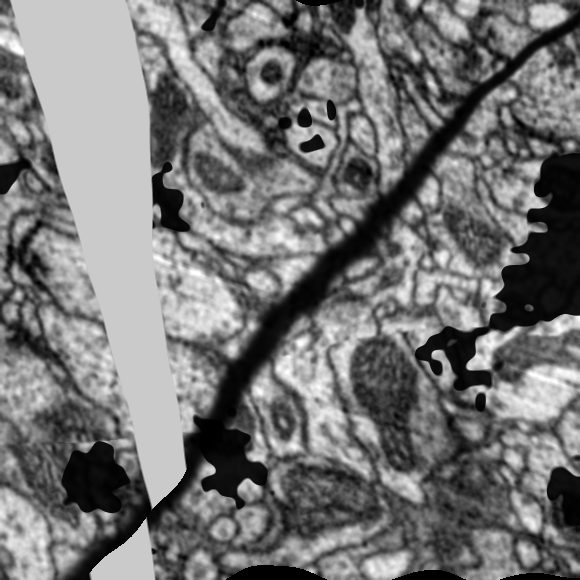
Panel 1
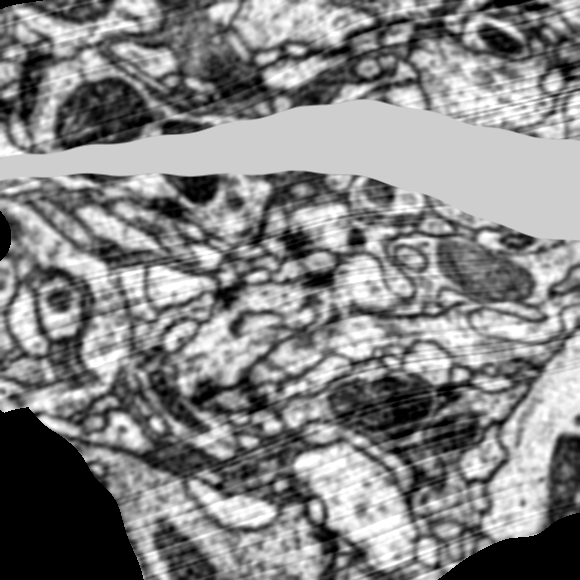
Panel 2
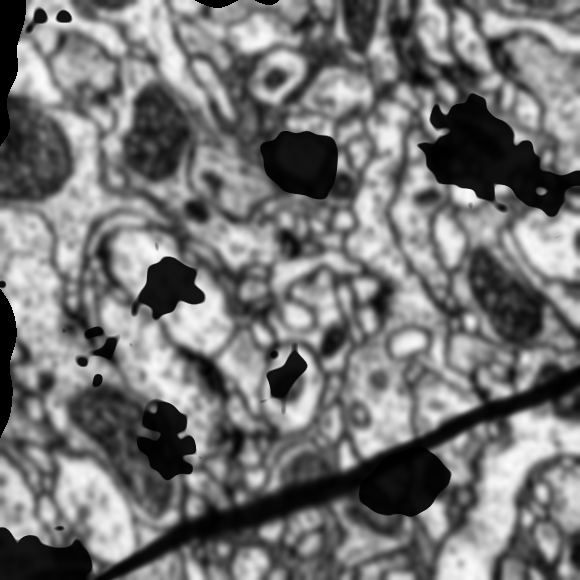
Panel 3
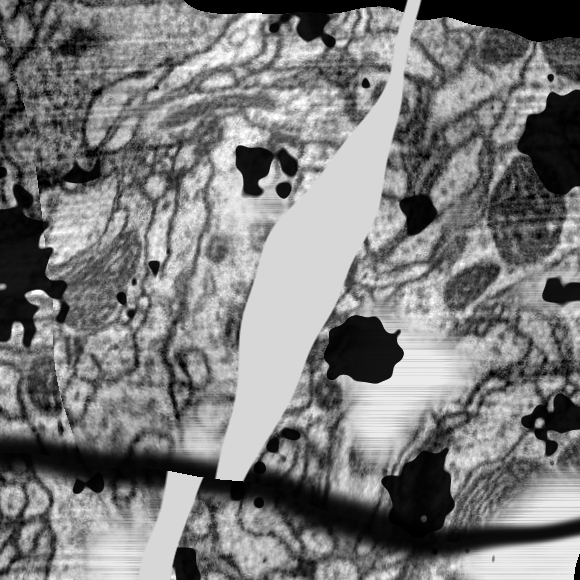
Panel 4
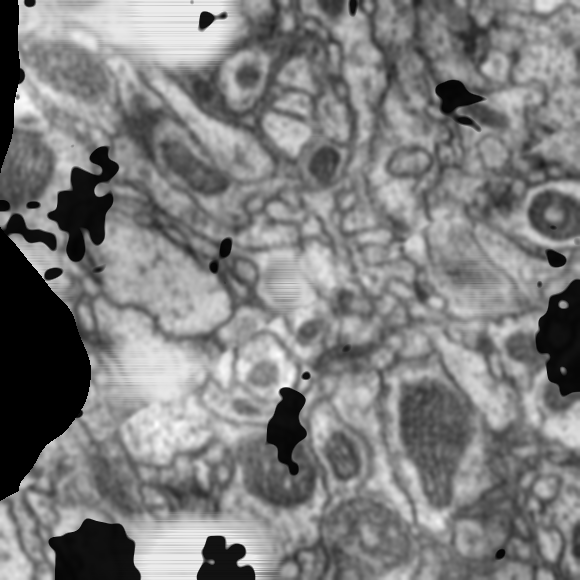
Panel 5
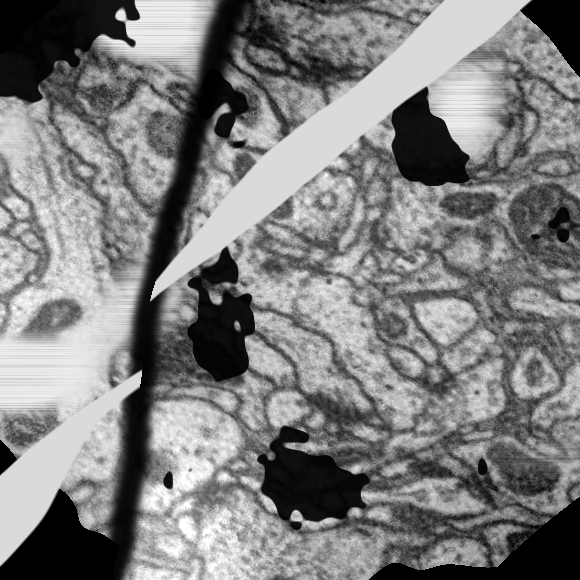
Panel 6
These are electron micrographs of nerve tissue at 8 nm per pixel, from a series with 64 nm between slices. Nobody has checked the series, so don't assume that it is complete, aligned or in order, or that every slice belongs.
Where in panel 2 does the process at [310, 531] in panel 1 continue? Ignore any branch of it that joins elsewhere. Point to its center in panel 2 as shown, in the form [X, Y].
[578, 275]

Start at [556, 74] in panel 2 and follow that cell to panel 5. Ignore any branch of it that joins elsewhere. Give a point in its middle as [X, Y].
[287, 572]

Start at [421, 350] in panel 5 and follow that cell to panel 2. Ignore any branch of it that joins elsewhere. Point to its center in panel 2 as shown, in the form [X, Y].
[428, 361]

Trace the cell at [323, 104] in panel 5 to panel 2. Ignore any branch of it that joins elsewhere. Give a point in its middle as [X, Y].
[181, 331]

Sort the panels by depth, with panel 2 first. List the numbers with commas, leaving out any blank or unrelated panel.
2, 4, 6, 3, 1, 5

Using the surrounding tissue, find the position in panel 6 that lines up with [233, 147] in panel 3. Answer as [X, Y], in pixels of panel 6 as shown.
[499, 277]

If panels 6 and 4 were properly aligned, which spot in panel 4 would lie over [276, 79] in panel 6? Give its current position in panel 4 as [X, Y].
[404, 444]

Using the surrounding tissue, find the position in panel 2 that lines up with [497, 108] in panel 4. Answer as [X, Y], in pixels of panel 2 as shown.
[26, 201]

